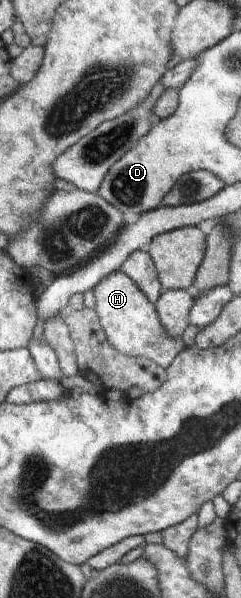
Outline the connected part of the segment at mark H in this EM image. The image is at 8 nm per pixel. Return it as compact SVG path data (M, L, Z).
M122 271L103 278L93 290L96 312L108 342L120 352L133 357L146 357L159 367L167 369L184 349L181 339L174 338L160 322L155 304Z

